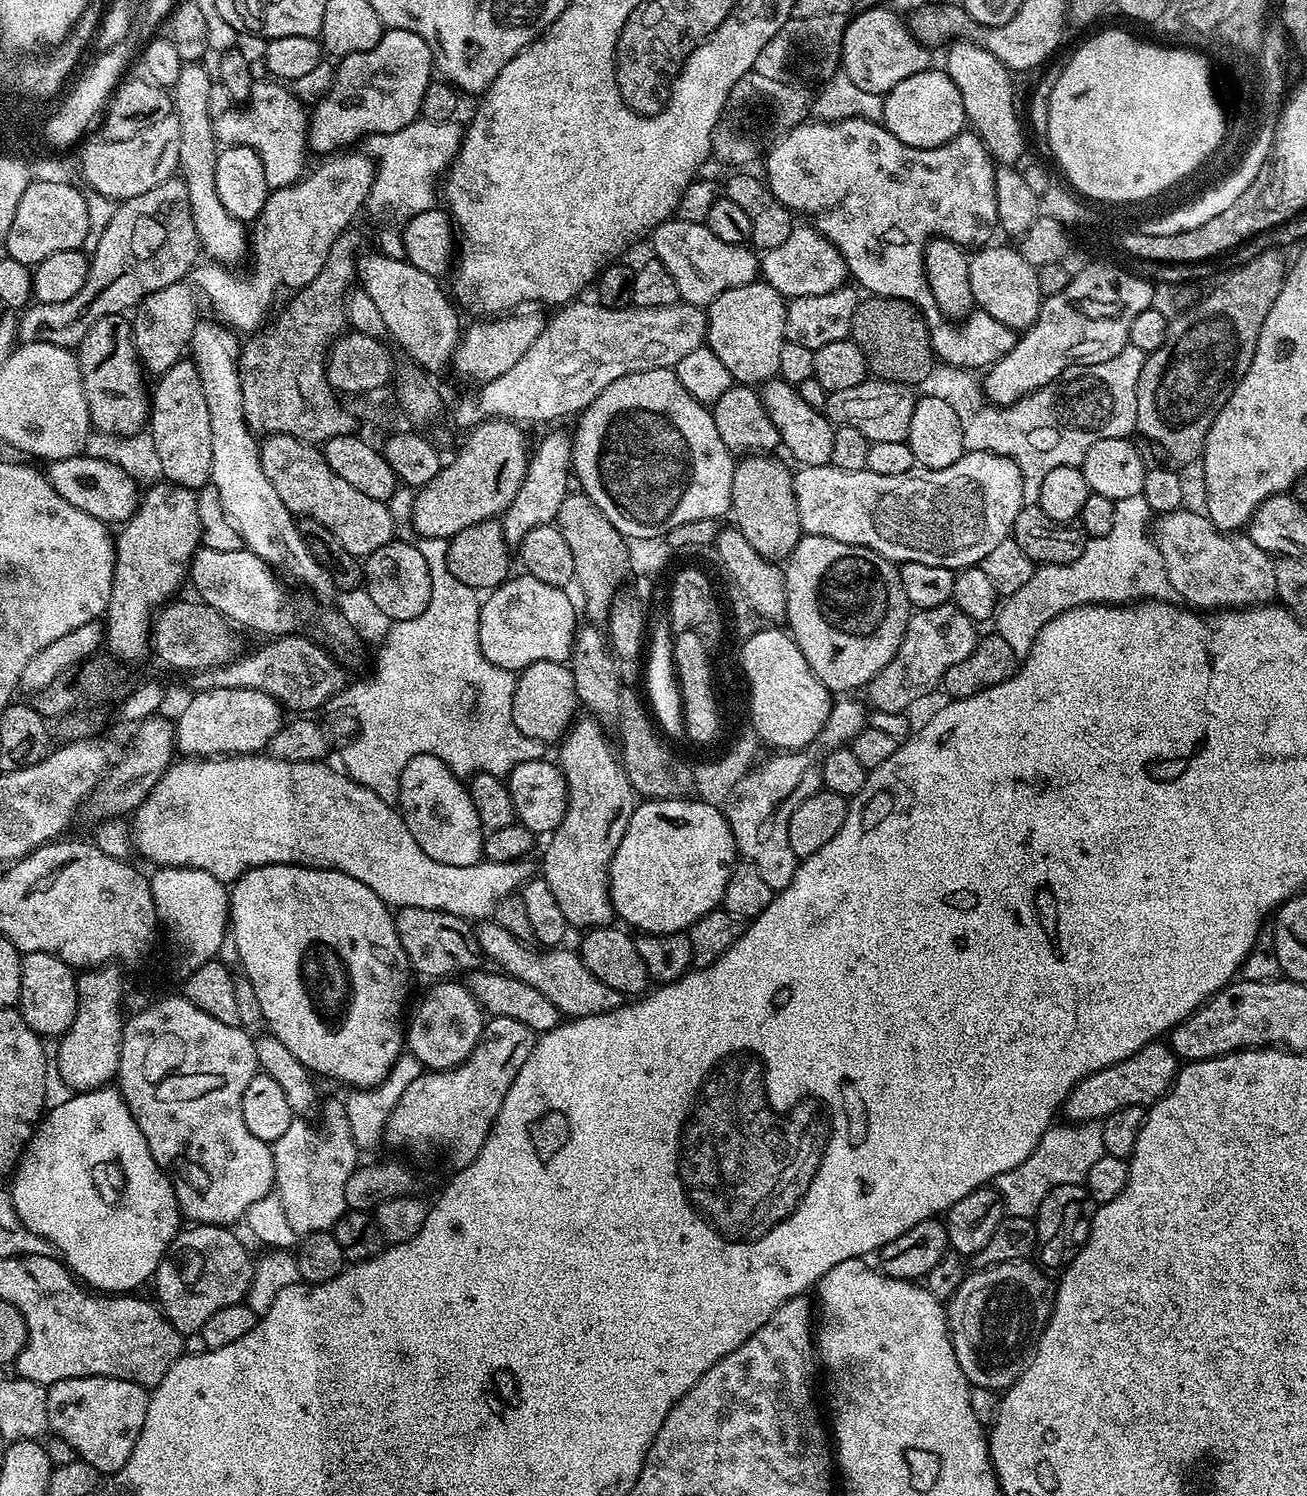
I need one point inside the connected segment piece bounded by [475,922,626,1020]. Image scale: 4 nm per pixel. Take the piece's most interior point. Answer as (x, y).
(559, 974)

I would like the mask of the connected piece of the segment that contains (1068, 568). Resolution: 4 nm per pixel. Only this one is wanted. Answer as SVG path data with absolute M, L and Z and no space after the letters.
M1144 495L1115 500L1114 527L1110 534L1091 537L1074 562L1037 566L1020 589L1003 597L994 617L994 625L998 635L1006 638L1010 650L1014 650L1018 658L1028 656L1038 630L1046 626L1046 622L1083 604L1127 604L1143 599L1173 601L1176 595L1166 574L1162 554L1155 539L1146 534L1145 529L1147 526L1149 529L1151 518L1152 513Z

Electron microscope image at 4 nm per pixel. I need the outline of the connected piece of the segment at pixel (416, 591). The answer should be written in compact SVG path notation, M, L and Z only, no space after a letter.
M393 538L386 546L363 557L362 588L374 598L375 605L393 622L418 618L418 614L422 614L422 610L430 606L430 566L426 558L422 558L415 543L407 544L400 538Z

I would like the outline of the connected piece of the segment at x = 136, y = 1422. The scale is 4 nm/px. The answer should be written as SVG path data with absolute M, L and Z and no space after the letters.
M83 1376L82 1378L66 1378L62 1382L47 1385L48 1426L51 1435L61 1436L75 1455L90 1466L94 1466L101 1474L111 1474L122 1470L130 1458L130 1450L134 1450L134 1442L138 1442L138 1434L142 1434L142 1426L146 1422L149 1389L142 1384L126 1382L109 1376Z

